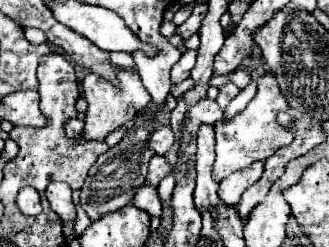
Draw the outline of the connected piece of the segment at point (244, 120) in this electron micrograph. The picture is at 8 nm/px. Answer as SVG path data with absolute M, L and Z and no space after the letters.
M265 73L259 79L259 89L257 95L253 97L253 101L241 111L237 113L233 119L221 119L215 123L215 129L219 129L219 145L217 145L217 159L213 165L213 179L217 183L221 183L221 179L225 179L229 173L235 173L239 169L245 169L247 165L251 165L257 159L267 159L271 157L271 153L287 143L291 143L291 129L281 127L277 123L277 113L289 109L287 101L283 99L283 95L279 93L279 87L275 85L275 77L271 73Z

